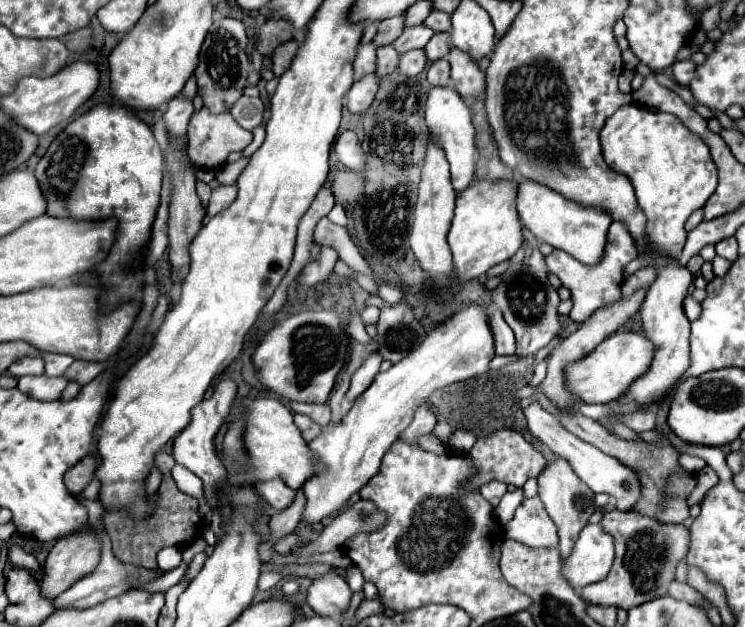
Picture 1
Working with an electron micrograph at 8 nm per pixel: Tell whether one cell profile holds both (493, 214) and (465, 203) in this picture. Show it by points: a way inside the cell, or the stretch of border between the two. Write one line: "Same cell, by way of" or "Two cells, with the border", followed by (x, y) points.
Same cell, by way of (479, 207)

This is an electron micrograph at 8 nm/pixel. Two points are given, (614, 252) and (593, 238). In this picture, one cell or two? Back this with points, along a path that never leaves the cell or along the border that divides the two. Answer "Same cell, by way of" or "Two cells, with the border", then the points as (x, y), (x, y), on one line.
Two cells, with the border (555, 249), (567, 252), (585, 265), (597, 264), (597, 261), (600, 261), (600, 258), (603, 256), (608, 228), (613, 221)

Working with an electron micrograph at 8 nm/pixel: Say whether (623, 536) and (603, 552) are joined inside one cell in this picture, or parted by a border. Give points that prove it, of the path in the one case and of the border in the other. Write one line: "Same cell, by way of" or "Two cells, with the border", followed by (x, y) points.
Two cells, with the border (578, 590), (604, 580), (610, 573), (614, 563), (613, 536), (604, 532), (599, 523)

